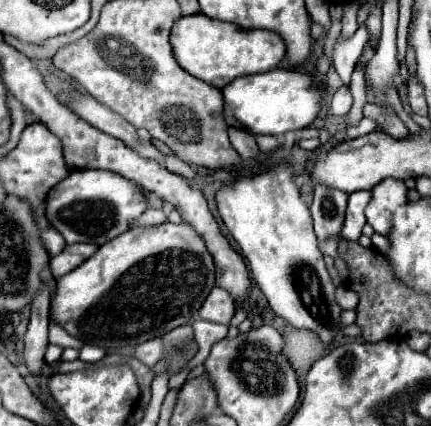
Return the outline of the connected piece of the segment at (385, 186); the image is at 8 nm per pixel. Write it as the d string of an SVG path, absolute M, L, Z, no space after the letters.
M392 177L380 181L376 187L370 189L372 199L366 207L366 219L374 227L376 233L388 235L392 223L392 209L404 205L406 199L406 185L404 181L396 181Z

